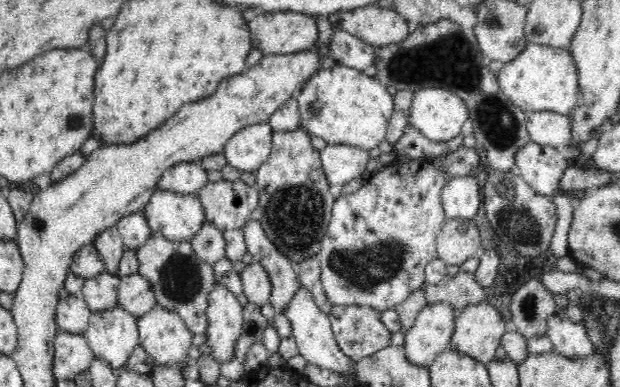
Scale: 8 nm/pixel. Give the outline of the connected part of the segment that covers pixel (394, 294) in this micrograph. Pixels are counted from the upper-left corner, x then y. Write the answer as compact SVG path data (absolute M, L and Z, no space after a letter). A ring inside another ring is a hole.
M444 153L444 155L436 155L436 157L420 157L420 159L410 159L410 162L398 161L398 177L400 177L400 179L394 179L394 185L390 185L390 187L378 187L378 189L372 189L372 195L378 195L376 199L368 195L368 185L363 185L355 192L345 196L338 195L335 198L330 223L326 231L326 236L323 239L322 247L320 247L320 251L314 255L320 263L320 282L322 283L322 288L330 303L340 306L368 306L372 309L383 312L385 309L394 309L395 305L402 303L412 292L416 291L416 289L423 288L426 285L425 268L428 263L437 258L437 234L443 223L447 220L446 214L444 214L444 209L442 208L440 191L442 191L448 177L448 174L445 171L442 171L443 168L441 167L441 162L449 154L450 153Z

